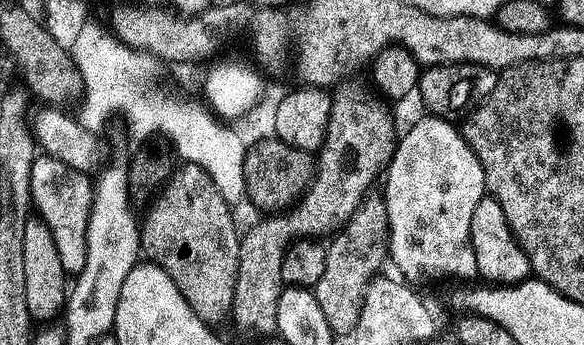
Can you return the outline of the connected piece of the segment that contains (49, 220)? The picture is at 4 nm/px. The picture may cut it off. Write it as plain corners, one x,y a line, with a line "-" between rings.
36,157
32,164
30,201
35,202
39,209
38,217
53,234
58,255
61,256
61,265
68,276
81,275
85,270
87,237
94,200
95,187
86,173
79,173
56,158

